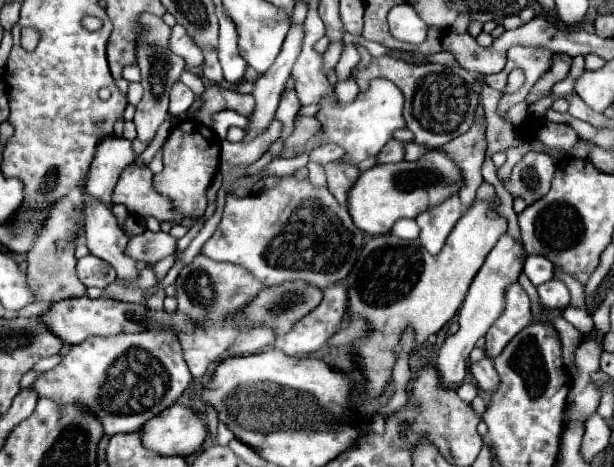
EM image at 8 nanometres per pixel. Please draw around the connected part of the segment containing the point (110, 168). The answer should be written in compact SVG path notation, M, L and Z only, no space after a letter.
M109 135L97 145L95 159L87 173L87 193L99 197L105 203L111 203L113 187L125 169L135 161L131 141L125 137Z

